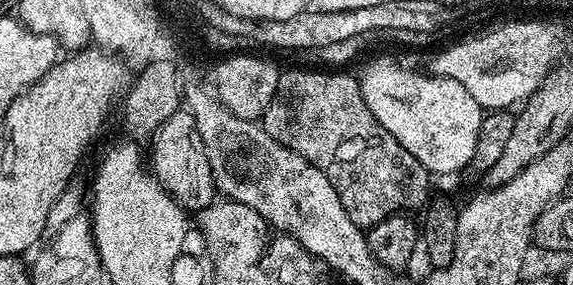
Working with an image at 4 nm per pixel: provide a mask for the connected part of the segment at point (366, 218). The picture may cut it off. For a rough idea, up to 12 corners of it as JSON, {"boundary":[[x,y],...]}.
{"boundary":[[285,70],[262,116],[369,229],[429,202],[430,172],[359,78]]}

